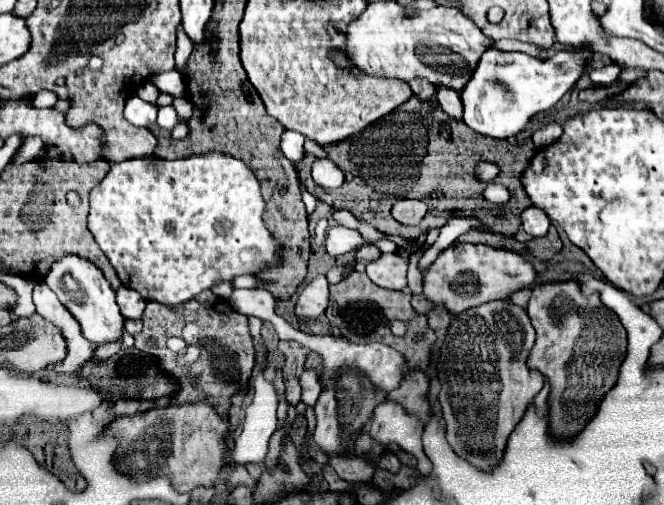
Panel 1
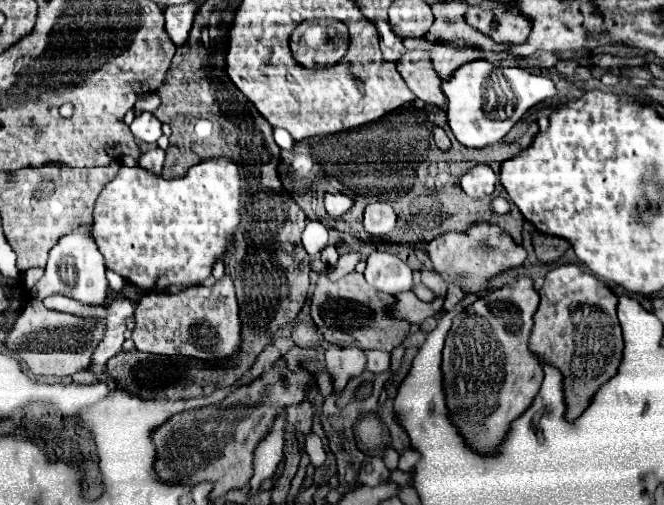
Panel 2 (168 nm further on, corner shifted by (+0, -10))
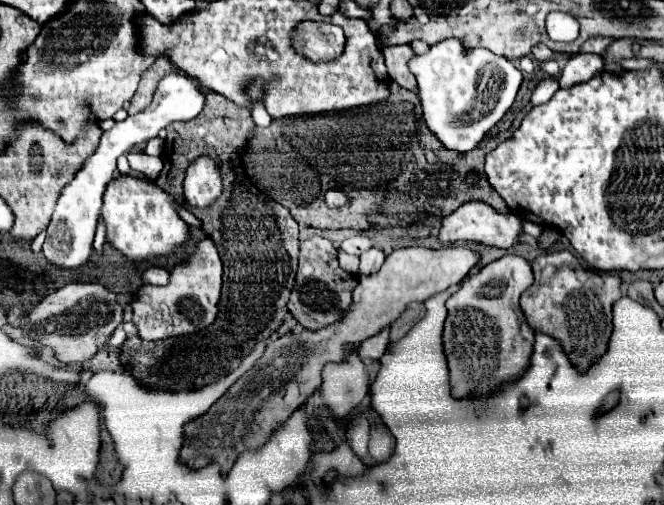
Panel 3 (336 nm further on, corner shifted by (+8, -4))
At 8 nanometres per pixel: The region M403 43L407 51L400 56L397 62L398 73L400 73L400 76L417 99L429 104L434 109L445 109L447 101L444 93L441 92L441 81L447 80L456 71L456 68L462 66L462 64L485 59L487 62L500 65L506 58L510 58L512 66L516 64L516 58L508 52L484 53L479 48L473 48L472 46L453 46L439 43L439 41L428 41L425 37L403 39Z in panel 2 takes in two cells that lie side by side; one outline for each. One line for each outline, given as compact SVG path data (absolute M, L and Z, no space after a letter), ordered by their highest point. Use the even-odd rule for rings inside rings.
M425 37L403 39L403 43L407 51L419 49L428 51L432 65L441 81L447 80L462 64L473 62L473 60L485 59L487 62L500 65L506 58L510 58L510 64L512 66L516 64L516 58L508 52L484 53L472 46L453 46L439 43L439 41L428 41Z
M406 51L400 56L397 69L417 99L434 109L445 109L447 101L441 92L441 79L432 65L428 51Z

